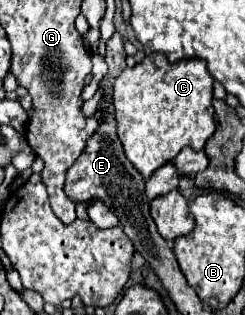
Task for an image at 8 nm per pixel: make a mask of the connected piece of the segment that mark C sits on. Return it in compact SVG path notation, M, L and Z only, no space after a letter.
M149 54L133 68L125 68L113 82L113 108L117 120L117 136L123 144L123 152L127 160L141 172L143 178L149 178L157 168L171 162L185 146L193 150L201 150L203 144L215 132L213 118L213 78L203 60L183 60L183 62L167 62L165 54Z

